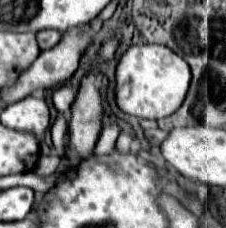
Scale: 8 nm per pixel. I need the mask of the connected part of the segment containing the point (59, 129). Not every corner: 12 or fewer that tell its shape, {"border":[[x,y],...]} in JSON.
{"border":[[58,115],[52,141],[62,159],[66,154],[66,119]]}

